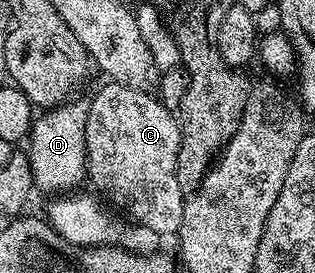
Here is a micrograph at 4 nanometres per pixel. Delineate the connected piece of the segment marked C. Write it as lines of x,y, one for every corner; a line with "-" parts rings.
105,83
105,88
88,100
86,118
86,150
88,151
87,179
97,188
101,197
109,196
125,217
142,226
150,226
160,237
179,233
183,222
186,193
178,182
178,150
180,149
180,122
173,109
164,105
151,91
139,92
130,86

